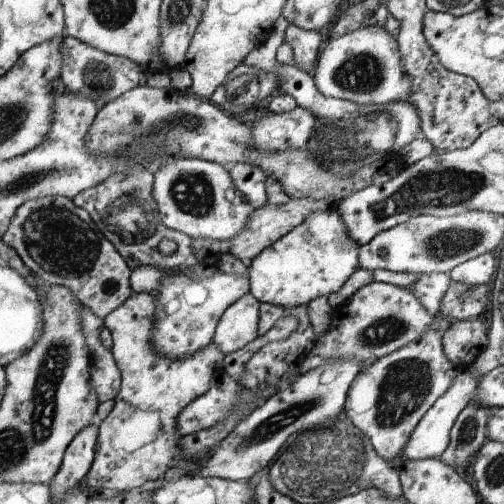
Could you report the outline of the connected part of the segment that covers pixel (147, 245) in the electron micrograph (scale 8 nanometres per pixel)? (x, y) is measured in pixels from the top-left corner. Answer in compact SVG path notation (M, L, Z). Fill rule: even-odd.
M138 167L127 168L109 176L108 180L80 192L74 198L77 206L90 212L92 219L104 232L104 235L115 245L115 248L125 257L133 270L141 265L155 264L159 268L191 268L200 264L193 250L193 239L188 234L167 229L161 220L157 200L150 193L154 174ZM170 240L177 244L175 254L163 254L161 244Z

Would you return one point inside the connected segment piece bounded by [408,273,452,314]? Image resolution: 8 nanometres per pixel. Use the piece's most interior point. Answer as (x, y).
(428, 288)

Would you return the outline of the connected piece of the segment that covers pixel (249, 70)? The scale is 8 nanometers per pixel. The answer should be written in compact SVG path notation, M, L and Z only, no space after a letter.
M243 62L227 76L225 84L221 84L208 100L233 114L247 112L249 108L261 104L263 98L269 101L275 95L280 84L275 73L265 72Z

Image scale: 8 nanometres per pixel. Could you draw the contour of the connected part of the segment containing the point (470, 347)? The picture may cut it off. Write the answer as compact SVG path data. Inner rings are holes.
M484 316L452 321L443 336L444 355L458 367L469 364L487 346L486 327Z

